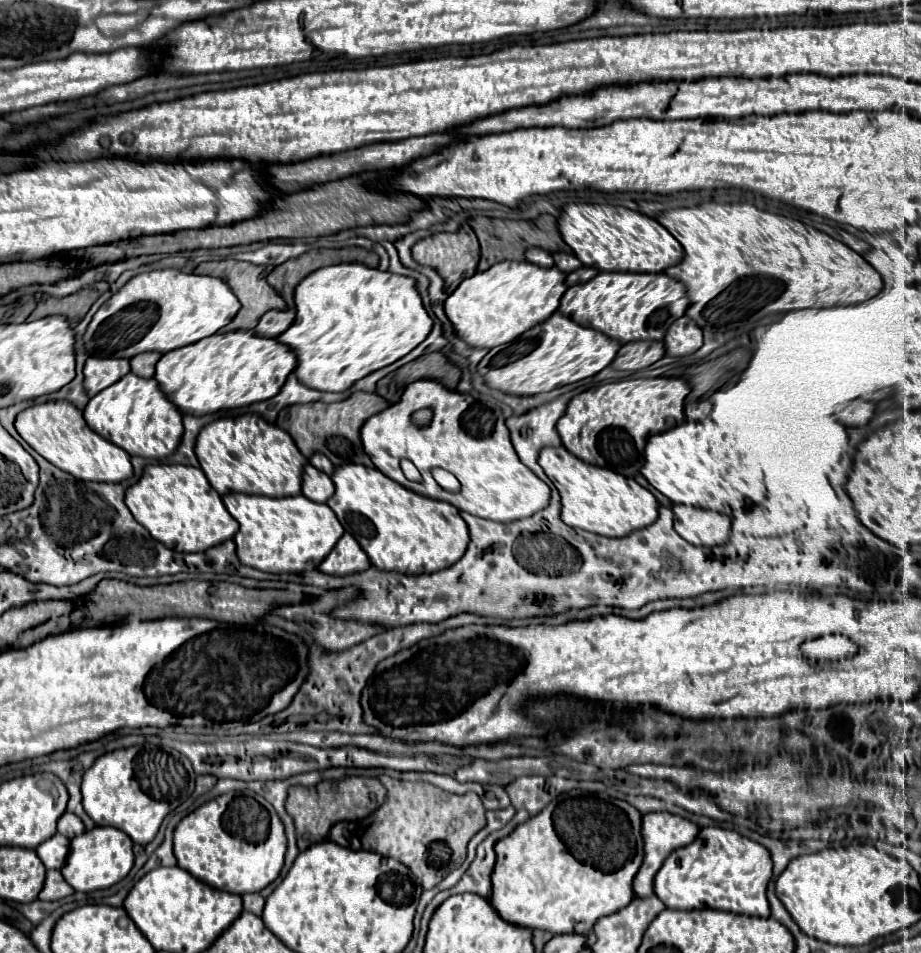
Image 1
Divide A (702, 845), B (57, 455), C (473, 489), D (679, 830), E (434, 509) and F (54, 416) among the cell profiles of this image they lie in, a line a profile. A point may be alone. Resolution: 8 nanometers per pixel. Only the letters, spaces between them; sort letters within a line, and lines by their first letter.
A
B F
C
D
E

